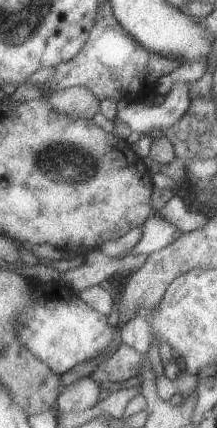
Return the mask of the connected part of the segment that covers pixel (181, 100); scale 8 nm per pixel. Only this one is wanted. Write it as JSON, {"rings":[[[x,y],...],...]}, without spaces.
{"rings":[[[187,83],[174,84],[165,93],[160,105],[138,103],[125,99],[116,102],[116,118],[124,122],[131,131],[141,136],[150,130],[161,130],[173,126],[185,114],[190,104]]]}

